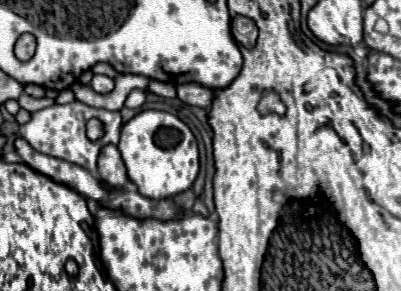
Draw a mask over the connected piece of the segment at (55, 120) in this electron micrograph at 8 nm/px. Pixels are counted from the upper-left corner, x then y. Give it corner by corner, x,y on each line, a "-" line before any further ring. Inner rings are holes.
72,101
66,105
52,105
52,107
46,107
42,111
32,113
32,119
20,127
20,137
24,137
36,151
40,151
44,155
80,165
80,167
84,167
96,175
96,161
98,161
102,147
110,145
110,143
116,145
118,137
120,137
120,129
122,129
122,117
118,111
96,109
96,107
84,105
80,101
-
92,117
98,117
106,125
106,133
100,141
90,141
86,137
86,121

